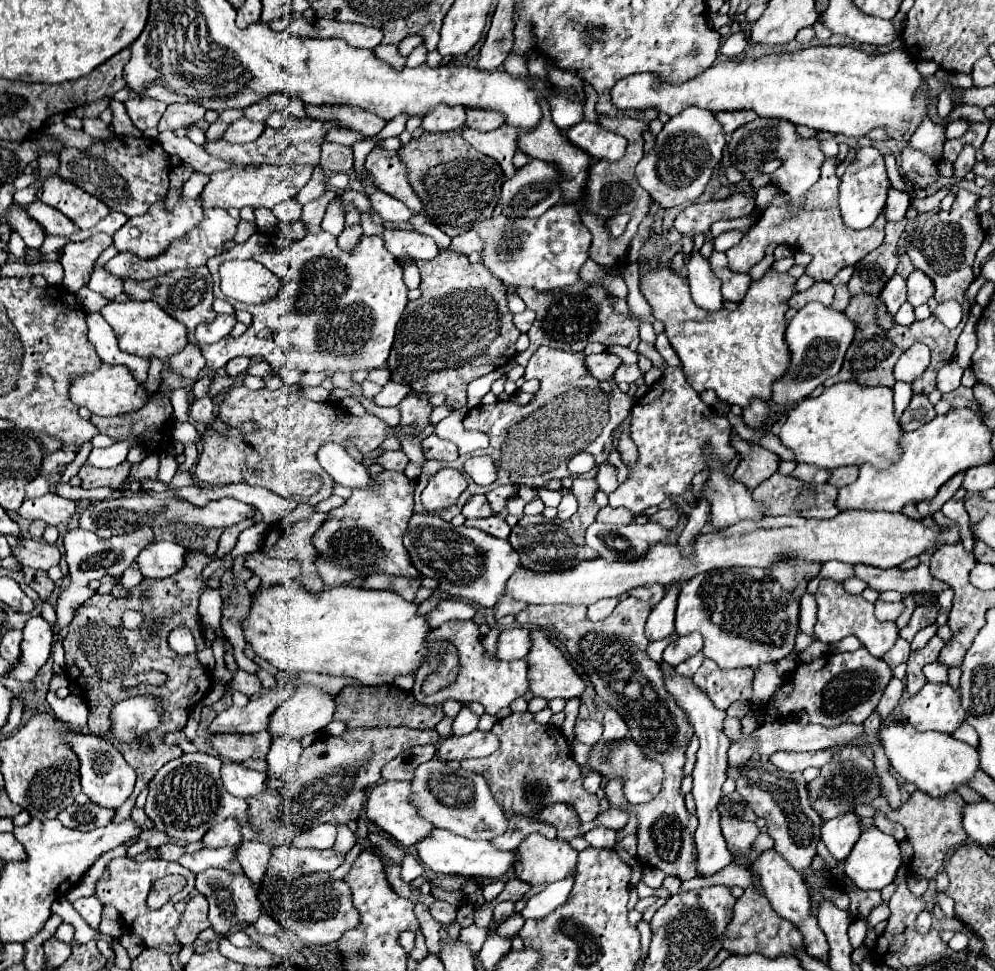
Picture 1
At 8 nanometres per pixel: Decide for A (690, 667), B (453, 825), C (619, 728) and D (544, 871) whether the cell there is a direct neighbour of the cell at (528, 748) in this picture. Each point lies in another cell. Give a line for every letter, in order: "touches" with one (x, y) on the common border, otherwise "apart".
A: apart
B: touches (492, 796)
C: apart
D: touches (532, 833)

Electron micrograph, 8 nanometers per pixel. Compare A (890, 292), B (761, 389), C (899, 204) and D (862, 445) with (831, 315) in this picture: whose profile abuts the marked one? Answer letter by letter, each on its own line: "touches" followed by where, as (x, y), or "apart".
A: apart
B: touches (789, 360)
C: apart
D: touches (781, 420)

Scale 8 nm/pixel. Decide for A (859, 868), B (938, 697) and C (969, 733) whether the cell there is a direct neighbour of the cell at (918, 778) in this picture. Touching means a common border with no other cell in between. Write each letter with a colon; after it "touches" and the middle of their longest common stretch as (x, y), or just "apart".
A: apart
B: touches (925, 730)
C: touches (964, 741)

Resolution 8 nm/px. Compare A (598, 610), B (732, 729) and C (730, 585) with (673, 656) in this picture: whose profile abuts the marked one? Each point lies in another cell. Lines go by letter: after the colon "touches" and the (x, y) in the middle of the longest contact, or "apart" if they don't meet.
A: apart
B: apart
C: touches (700, 634)

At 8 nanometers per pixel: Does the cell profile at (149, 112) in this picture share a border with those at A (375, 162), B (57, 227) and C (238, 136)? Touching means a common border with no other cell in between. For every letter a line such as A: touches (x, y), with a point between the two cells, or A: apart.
A: apart
B: apart
C: apart

